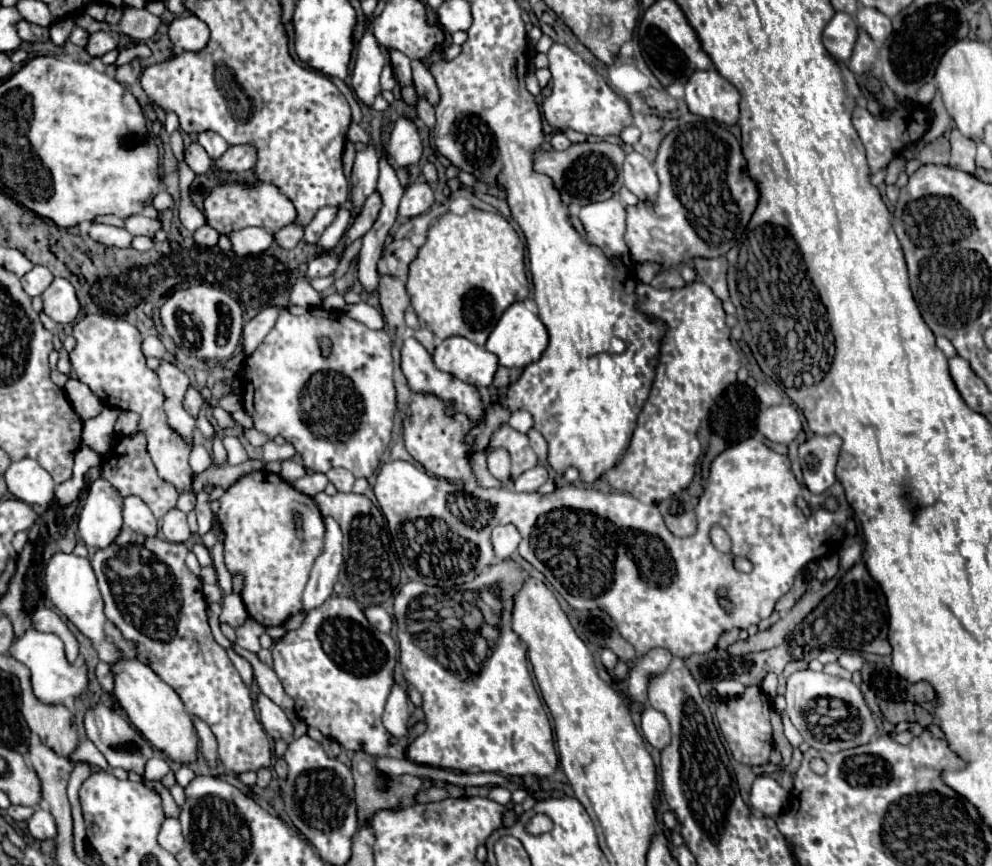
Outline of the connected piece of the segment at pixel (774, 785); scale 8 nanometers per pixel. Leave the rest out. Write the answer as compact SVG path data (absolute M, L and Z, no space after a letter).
M757 777L751 789L751 807L767 817L781 815L789 805L789 793L771 777Z

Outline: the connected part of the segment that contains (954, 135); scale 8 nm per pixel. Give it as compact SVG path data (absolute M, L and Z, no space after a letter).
M957 127L949 131L951 141L951 161L949 165L975 173L975 141L971 137L965 137L959 133Z

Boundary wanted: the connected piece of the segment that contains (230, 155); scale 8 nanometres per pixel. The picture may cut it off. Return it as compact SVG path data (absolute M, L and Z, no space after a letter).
M255 145L229 147L215 163L223 171L247 171L257 163L257 149Z

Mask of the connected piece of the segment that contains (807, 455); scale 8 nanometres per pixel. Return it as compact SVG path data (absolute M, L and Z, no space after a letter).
M813 435L803 445L799 445L803 481L811 493L823 493L835 483L835 465L839 449L841 439L837 435Z

